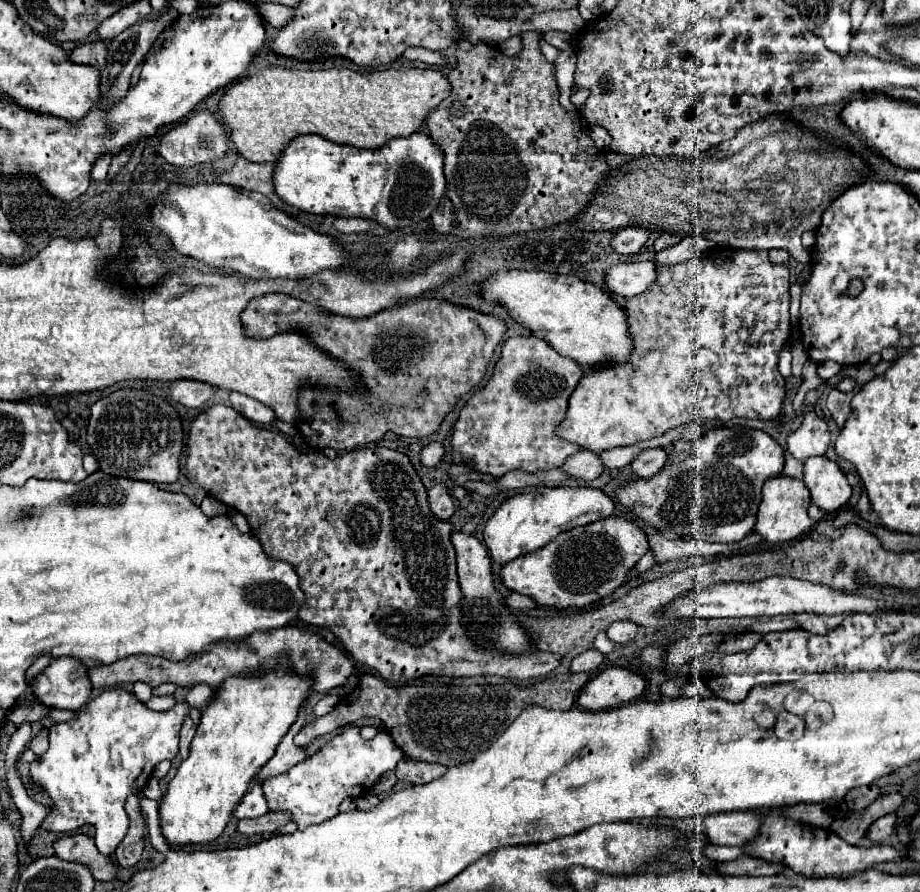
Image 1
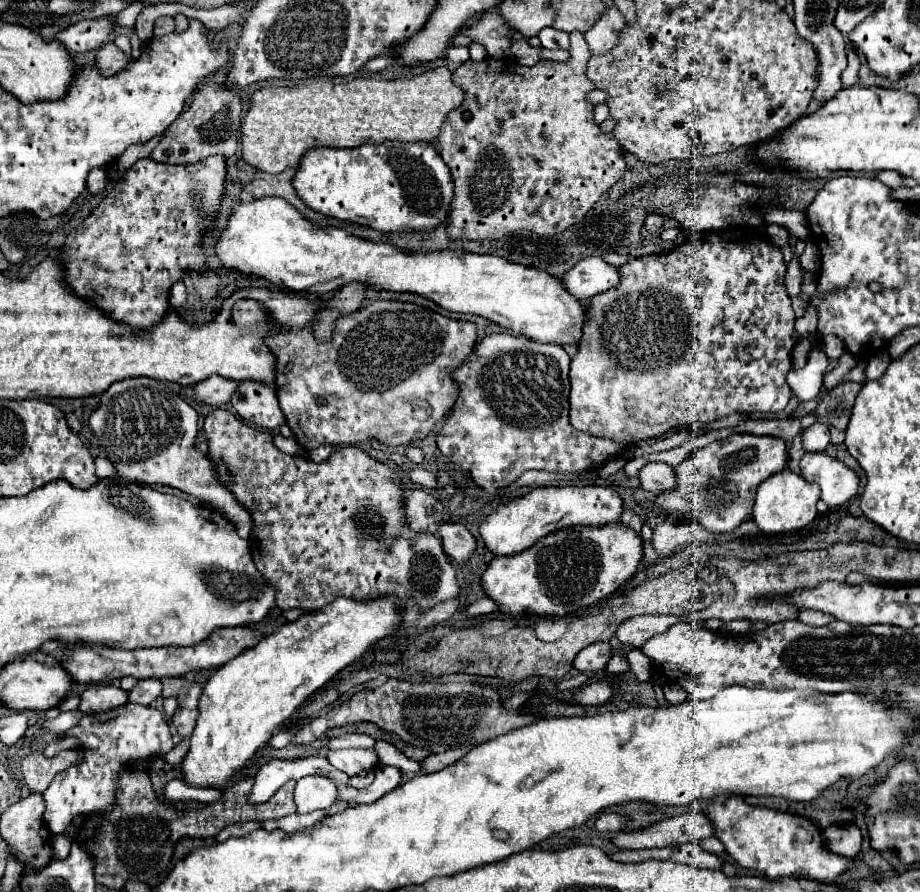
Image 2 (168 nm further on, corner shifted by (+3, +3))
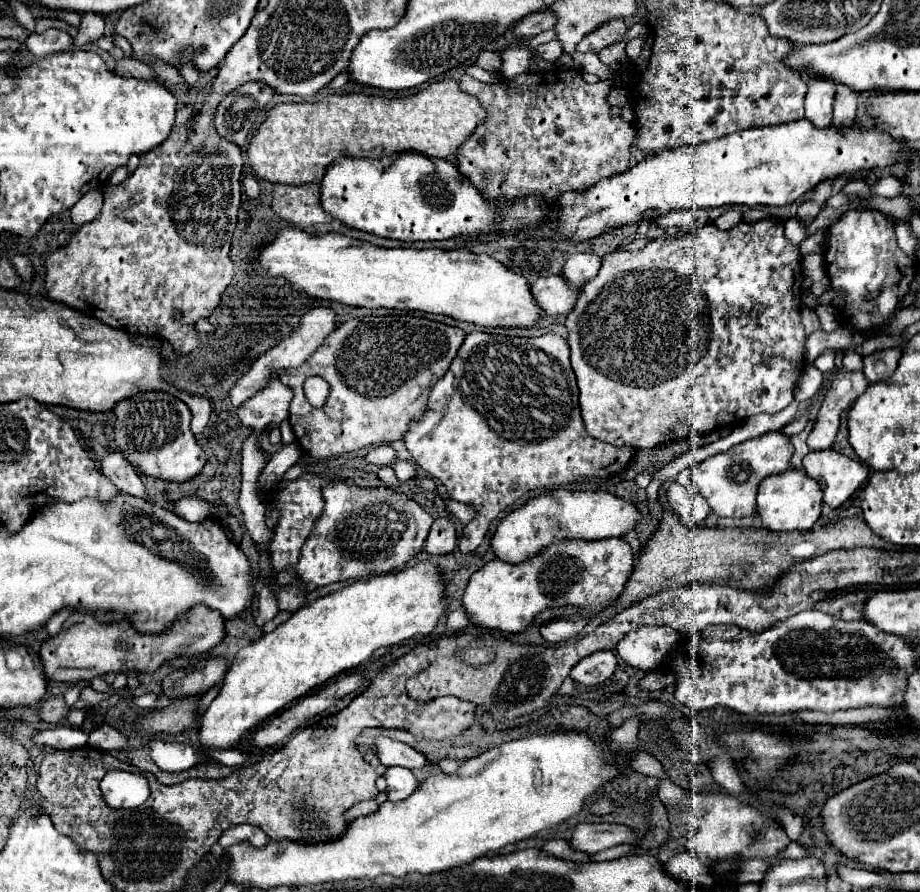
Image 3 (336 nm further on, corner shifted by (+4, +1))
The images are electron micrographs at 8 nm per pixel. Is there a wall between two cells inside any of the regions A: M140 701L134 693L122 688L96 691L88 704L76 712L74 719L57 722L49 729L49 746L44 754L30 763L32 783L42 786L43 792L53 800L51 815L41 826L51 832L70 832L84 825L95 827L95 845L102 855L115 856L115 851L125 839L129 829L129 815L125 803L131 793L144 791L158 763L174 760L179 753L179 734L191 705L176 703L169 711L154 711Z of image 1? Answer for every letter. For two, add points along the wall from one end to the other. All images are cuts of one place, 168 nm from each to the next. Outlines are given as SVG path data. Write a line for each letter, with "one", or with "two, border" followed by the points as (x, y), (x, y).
A: one

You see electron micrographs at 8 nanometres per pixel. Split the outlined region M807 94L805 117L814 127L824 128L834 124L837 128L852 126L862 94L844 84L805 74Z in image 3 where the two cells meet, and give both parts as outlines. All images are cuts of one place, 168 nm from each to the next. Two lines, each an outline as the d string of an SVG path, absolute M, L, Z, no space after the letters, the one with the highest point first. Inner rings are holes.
M805 74L807 94L805 97L805 117L814 127L830 127L833 118L833 104L838 82L825 78L814 78Z
M844 84L837 86L833 104L832 124L837 128L852 126L862 94Z

